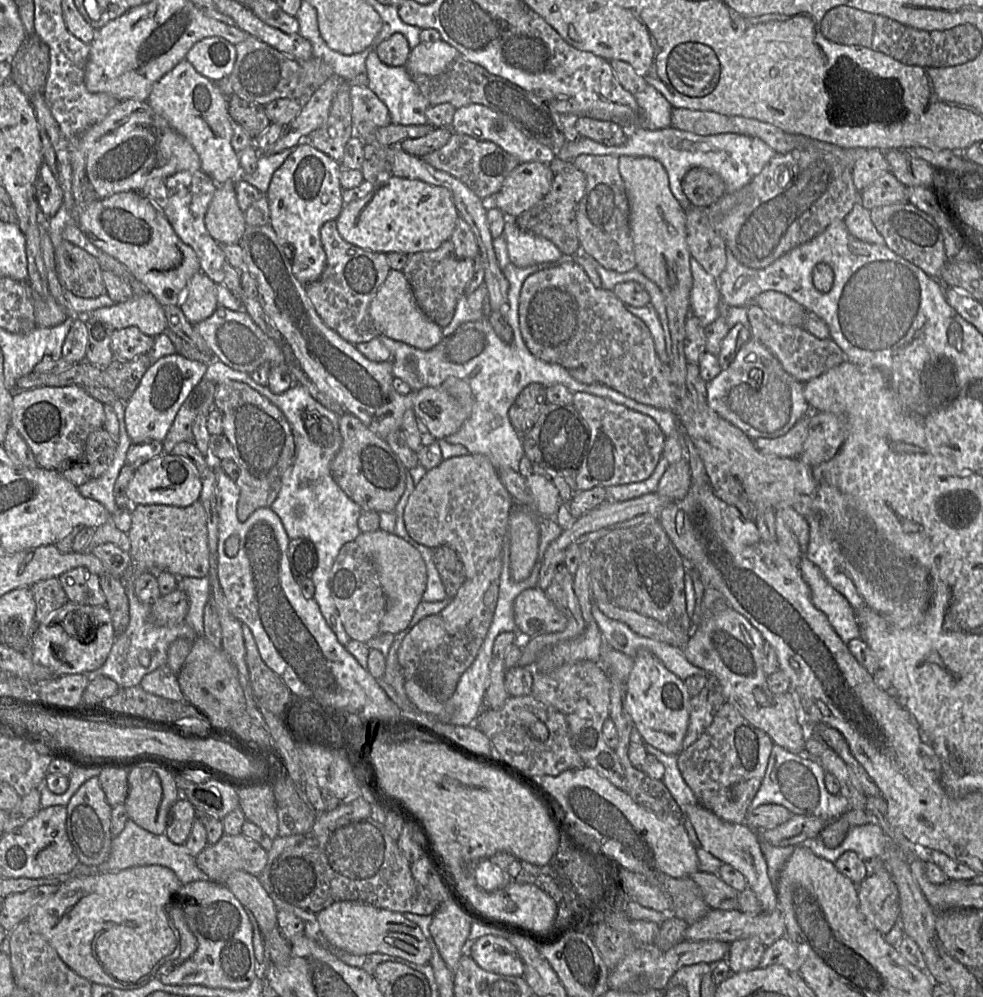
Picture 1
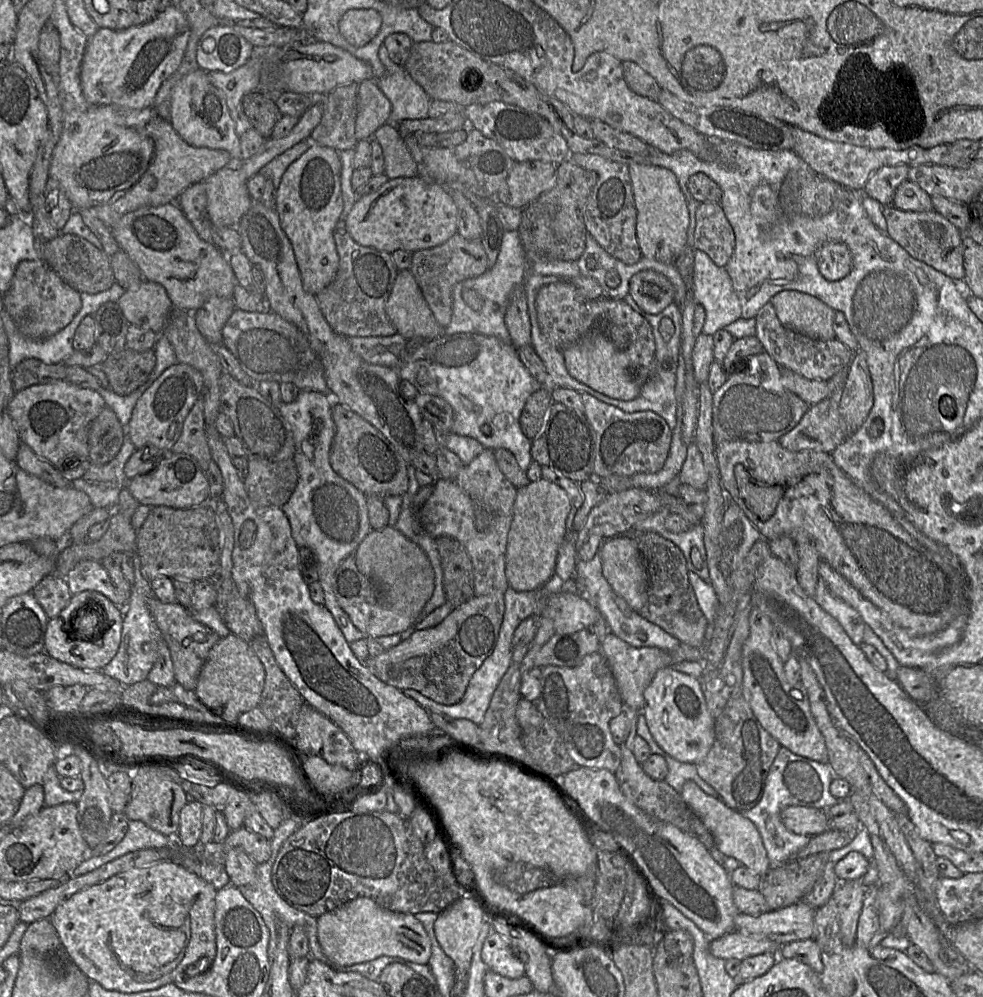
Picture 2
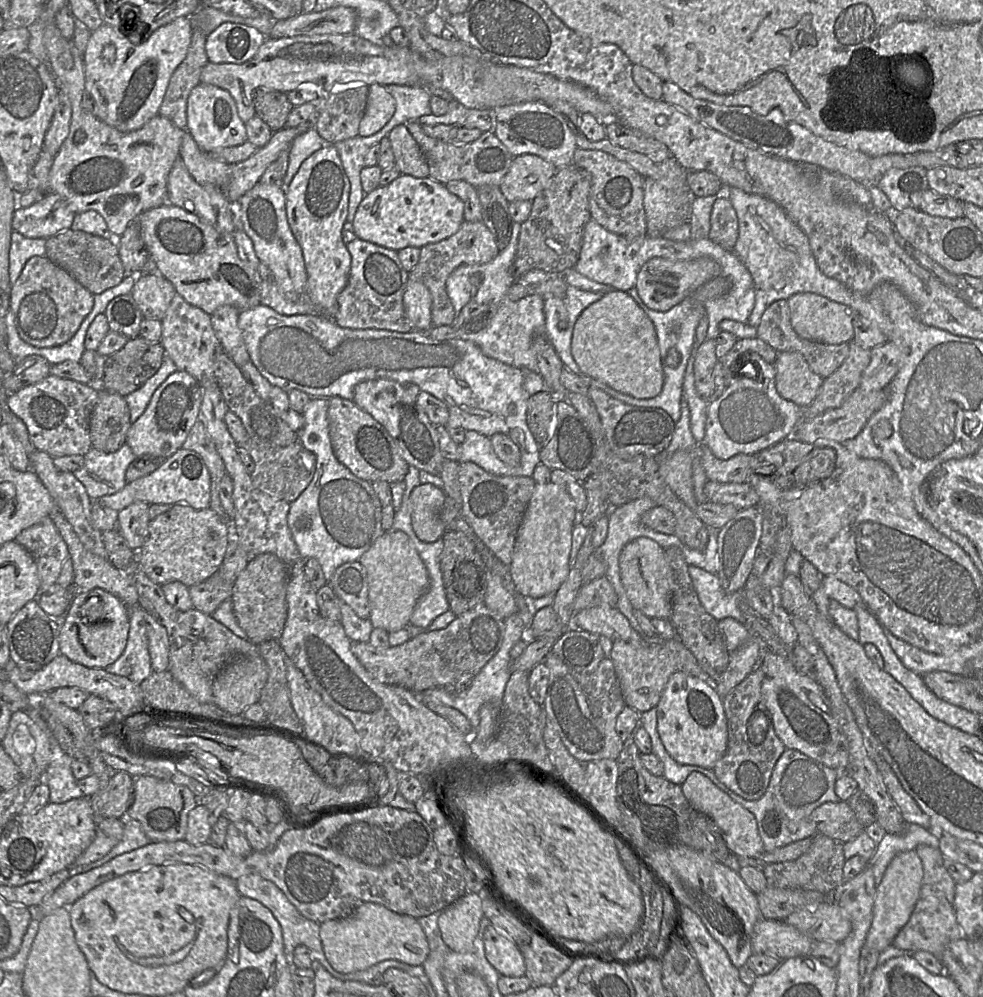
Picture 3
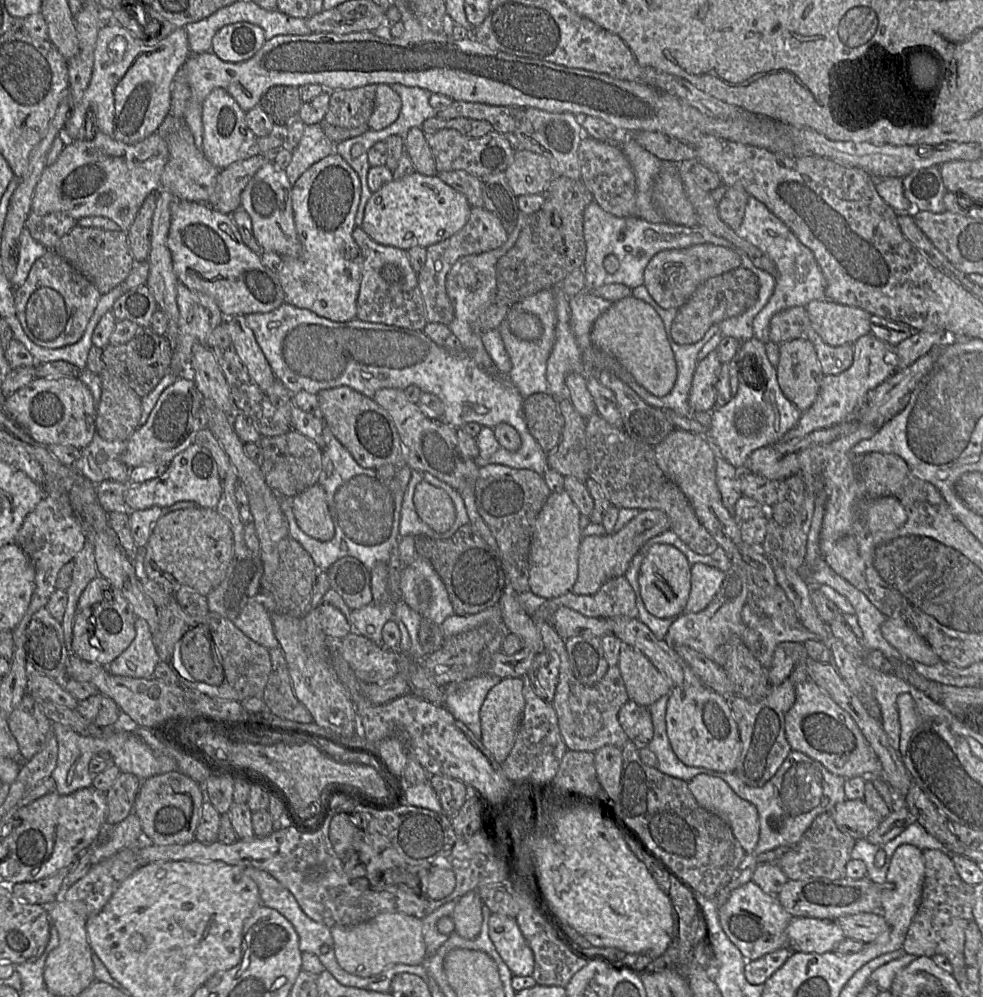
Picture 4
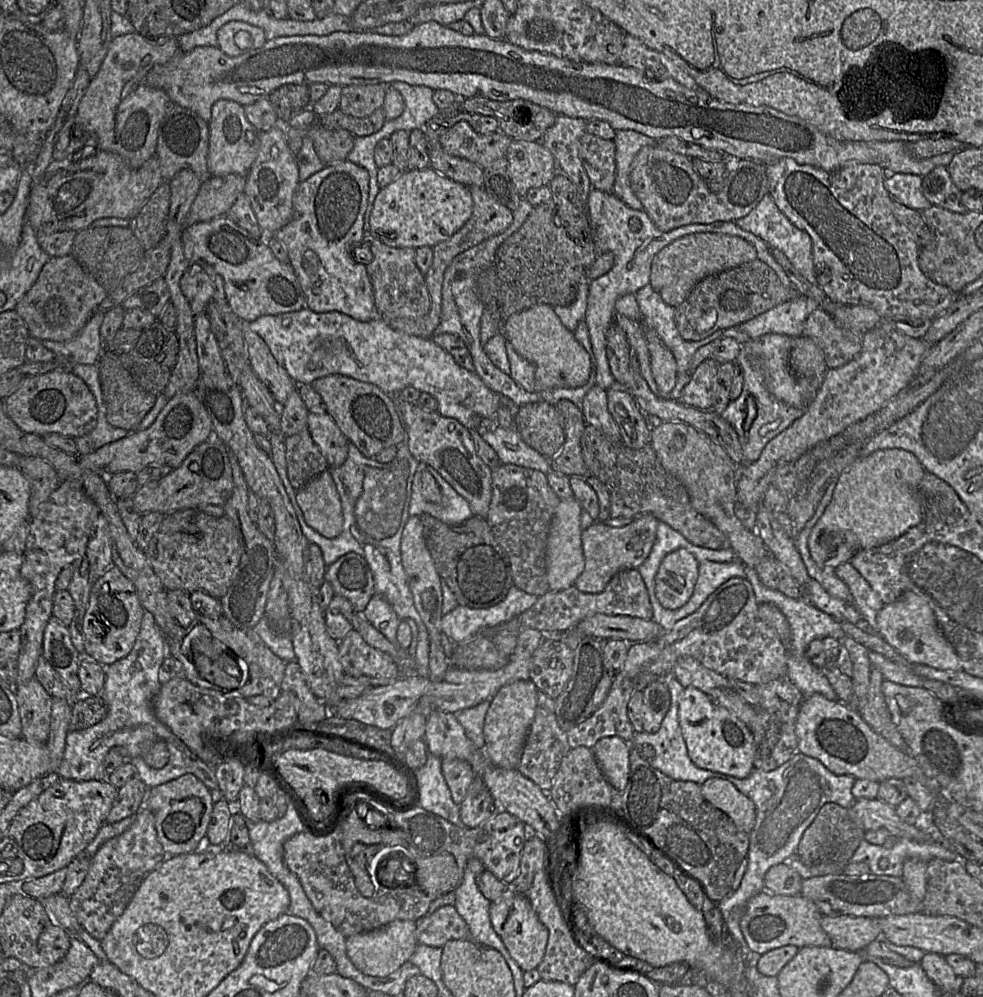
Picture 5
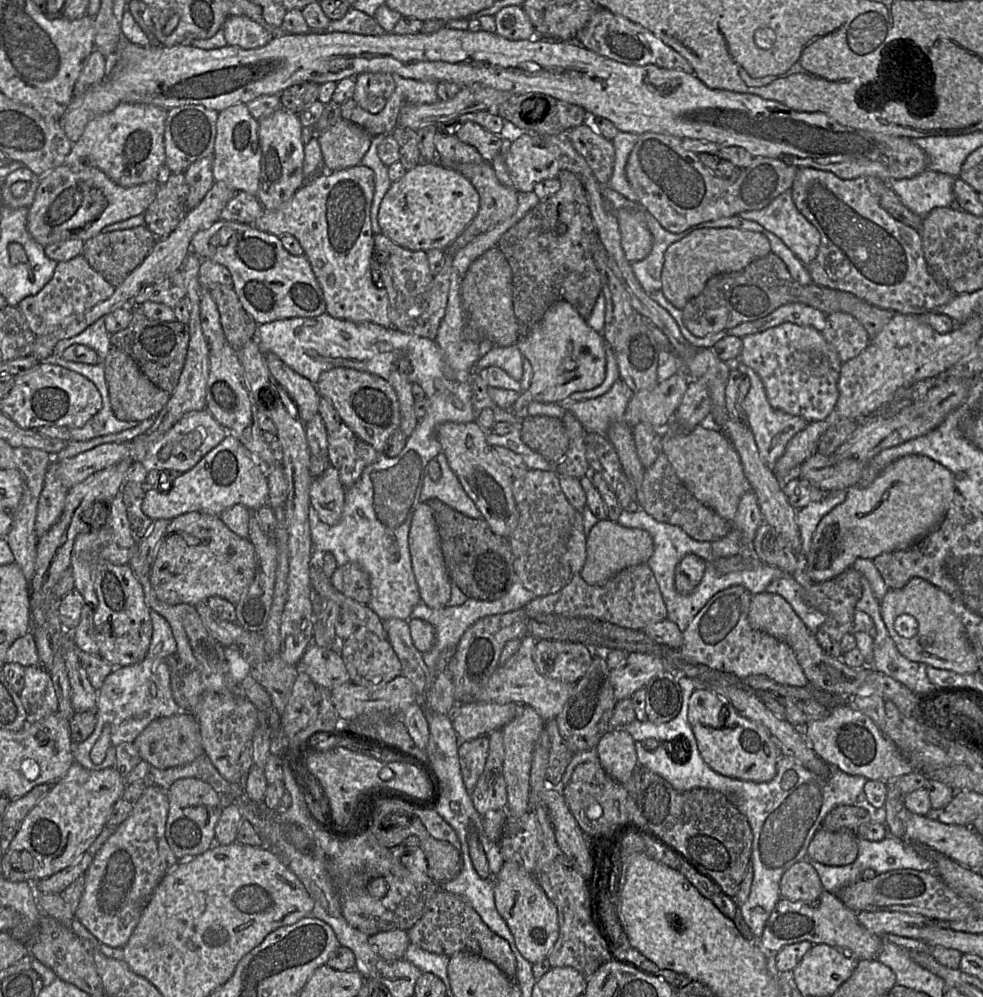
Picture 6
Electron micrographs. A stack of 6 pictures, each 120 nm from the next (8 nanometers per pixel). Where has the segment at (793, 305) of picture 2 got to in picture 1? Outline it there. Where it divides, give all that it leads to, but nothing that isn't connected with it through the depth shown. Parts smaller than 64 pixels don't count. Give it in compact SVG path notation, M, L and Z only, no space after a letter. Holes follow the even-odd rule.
M772 290L759 294L754 304L775 321L788 326L802 327L809 314L802 305L789 296Z

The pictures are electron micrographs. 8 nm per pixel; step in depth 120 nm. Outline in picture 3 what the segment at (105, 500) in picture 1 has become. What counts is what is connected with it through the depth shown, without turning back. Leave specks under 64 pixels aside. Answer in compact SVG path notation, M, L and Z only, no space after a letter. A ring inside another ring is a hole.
M127 443L114 453L91 448L84 455L83 466L74 472L92 500L115 494L126 485L125 473L137 457Z

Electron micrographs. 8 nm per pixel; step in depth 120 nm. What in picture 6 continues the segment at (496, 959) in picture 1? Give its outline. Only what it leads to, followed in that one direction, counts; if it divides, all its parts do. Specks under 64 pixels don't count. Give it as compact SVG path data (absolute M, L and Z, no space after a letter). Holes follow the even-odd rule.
M504 862L494 880L496 909L513 934L521 955L531 964L547 959L559 936L555 904L547 897L534 876L516 862Z

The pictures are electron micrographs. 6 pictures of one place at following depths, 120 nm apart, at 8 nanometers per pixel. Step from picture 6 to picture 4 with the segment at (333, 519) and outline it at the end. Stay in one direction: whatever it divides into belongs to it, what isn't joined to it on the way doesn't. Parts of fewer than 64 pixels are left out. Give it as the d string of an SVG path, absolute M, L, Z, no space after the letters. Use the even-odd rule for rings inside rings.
M315 483L293 497L293 513L299 528L320 541L334 536L334 524L329 513L323 487Z

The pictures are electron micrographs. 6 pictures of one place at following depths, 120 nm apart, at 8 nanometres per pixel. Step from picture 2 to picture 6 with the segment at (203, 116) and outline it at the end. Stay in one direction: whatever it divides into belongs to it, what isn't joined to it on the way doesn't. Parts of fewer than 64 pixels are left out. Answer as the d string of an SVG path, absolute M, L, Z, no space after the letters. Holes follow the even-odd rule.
M235 104L218 113L212 159L212 174L216 182L223 183L236 192L256 196L261 160L258 121L252 117L245 104Z

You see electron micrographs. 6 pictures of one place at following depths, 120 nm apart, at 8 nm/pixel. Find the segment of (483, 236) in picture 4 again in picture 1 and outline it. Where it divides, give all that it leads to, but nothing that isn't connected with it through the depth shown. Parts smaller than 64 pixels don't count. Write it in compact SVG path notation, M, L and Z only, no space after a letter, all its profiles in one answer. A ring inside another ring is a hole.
M447 240L436 250L410 254L401 271L409 282L422 312L444 328L453 318L456 304L474 274L474 266L475 259L459 257L451 240Z

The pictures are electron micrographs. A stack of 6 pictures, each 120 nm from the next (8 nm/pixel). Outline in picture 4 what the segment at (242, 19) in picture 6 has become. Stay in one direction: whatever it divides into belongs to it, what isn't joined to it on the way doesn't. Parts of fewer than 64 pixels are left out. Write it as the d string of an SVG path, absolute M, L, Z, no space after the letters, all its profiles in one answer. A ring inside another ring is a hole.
M239 22L221 28L212 39L213 52L224 62L239 63L251 59L266 42L257 25Z

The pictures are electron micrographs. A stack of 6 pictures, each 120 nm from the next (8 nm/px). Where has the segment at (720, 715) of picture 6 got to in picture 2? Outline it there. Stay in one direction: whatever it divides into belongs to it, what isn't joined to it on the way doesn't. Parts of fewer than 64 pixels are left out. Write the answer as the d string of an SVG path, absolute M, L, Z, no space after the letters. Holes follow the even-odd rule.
M672 667L658 670L644 691L645 715L649 731L657 744L673 759L689 764L703 760L715 740L715 720L708 711L698 678Z

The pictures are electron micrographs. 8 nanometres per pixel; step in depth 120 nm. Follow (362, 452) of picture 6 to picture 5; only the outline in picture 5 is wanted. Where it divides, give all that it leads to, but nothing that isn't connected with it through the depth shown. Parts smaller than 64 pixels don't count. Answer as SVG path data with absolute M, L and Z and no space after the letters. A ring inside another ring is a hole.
M308 414L307 428L329 467L341 466L348 453L349 440L327 414Z

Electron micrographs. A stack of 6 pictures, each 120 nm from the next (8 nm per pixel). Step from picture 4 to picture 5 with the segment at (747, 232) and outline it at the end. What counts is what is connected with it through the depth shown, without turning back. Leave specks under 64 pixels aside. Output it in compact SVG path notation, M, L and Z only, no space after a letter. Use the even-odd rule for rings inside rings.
M771 195L763 197L749 214L738 219L735 223L744 231L750 232L762 239L770 249L781 251L805 280L808 282L816 282L811 237L807 232L797 228L779 210ZM801 296L748 320L739 329L750 339L757 339L771 333L790 337L802 336L808 316L818 308L815 299Z

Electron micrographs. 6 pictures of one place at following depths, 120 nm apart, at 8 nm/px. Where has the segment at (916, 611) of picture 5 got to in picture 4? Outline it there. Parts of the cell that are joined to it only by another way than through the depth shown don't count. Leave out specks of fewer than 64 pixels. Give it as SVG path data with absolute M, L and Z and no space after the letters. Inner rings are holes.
M886 618L881 625L881 633L909 662L935 665L941 661L928 643L902 620Z

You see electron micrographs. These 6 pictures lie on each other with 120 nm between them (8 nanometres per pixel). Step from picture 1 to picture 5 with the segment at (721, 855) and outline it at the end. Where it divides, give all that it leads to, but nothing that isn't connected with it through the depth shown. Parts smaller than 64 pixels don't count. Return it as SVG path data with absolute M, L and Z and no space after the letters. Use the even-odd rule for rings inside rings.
M710 778L700 787L707 802L729 816L739 830L750 834L756 820L753 801L727 780Z

